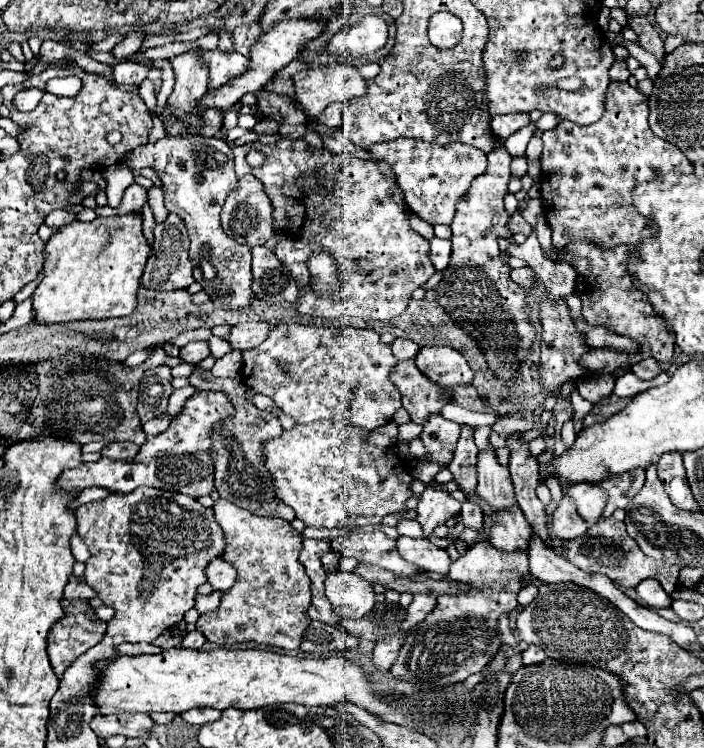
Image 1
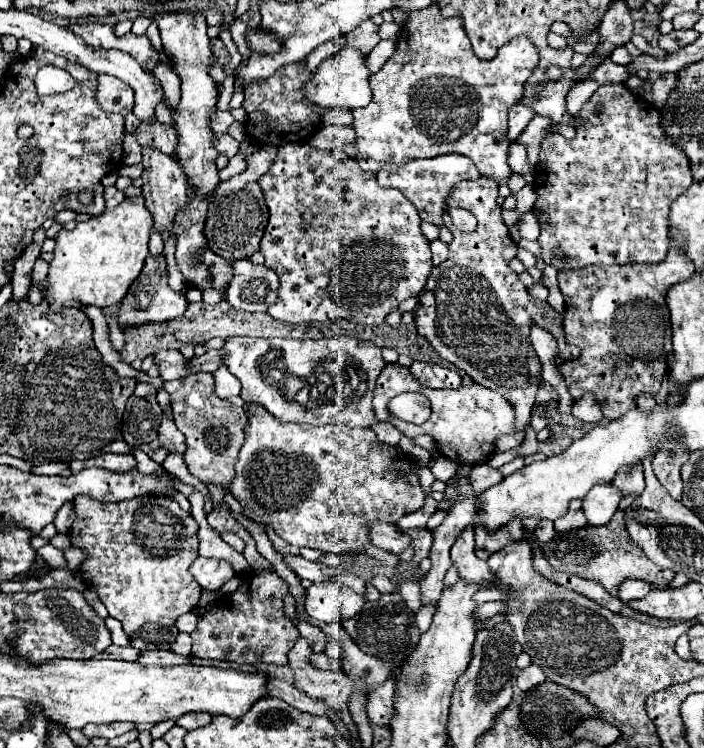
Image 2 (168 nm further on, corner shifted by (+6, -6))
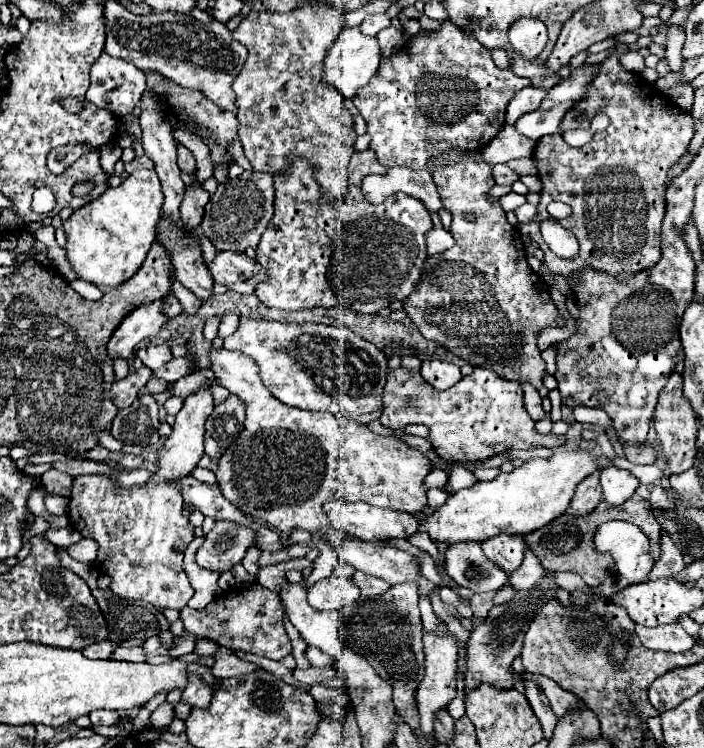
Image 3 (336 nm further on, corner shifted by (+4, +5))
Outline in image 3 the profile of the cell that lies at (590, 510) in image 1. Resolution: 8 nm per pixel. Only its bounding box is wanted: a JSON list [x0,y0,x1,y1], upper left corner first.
[600,466,640,504]

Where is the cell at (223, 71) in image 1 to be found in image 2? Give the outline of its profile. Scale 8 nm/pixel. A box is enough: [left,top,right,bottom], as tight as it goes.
[156,13,220,195]

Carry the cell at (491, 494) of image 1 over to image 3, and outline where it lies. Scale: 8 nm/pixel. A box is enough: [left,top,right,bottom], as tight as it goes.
[482,536,524,574]

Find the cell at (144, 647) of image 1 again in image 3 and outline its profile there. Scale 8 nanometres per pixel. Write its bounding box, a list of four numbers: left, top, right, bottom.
[80,640,116,660]

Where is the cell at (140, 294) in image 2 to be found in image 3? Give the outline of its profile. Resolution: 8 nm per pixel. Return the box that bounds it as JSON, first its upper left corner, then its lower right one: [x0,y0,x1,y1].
[107,300,168,360]

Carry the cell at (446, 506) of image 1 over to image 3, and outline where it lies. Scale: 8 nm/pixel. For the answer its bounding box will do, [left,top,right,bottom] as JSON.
[340,584,424,726]

